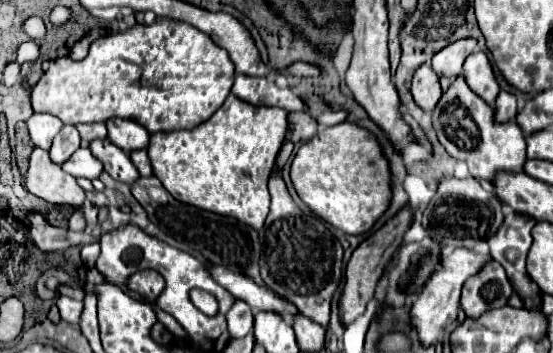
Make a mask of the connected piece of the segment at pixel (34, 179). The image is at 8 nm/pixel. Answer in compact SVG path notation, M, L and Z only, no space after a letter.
M35 148L29 156L29 168L23 176L27 192L49 204L69 204L75 208L75 216L69 220L71 230L83 230L85 218L81 212L85 192L77 186L75 178L61 170L61 166L49 160L49 152Z

